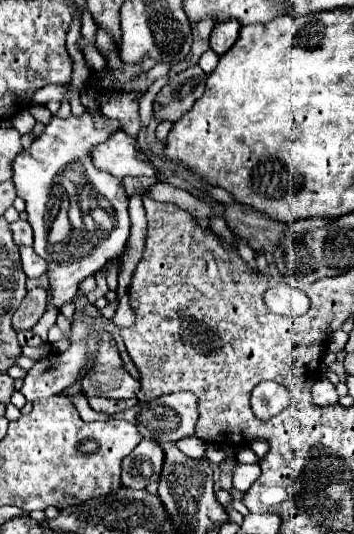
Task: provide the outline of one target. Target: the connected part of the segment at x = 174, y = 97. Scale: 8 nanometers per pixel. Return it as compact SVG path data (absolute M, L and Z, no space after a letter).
M194 65L186 71L174 75L168 79L168 83L162 87L162 91L156 95L154 101L154 113L162 121L178 121L184 113L192 109L192 105L204 95L206 85L206 73Z

